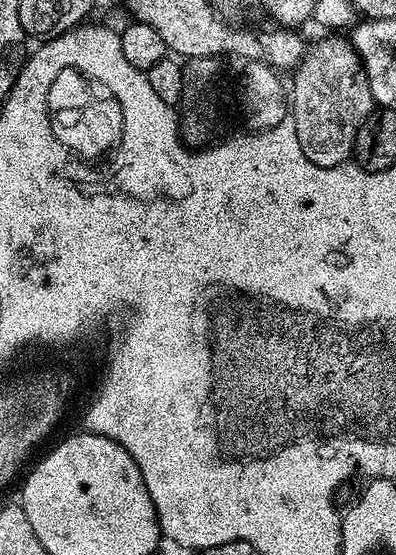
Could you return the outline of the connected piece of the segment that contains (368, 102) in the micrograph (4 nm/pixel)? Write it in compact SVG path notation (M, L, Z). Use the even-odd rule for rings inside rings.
M347 37L324 38L307 47L304 59L291 78L290 116L298 128L298 144L302 144L302 152L319 166L345 165L353 157L358 128L362 128L374 109L360 55Z

